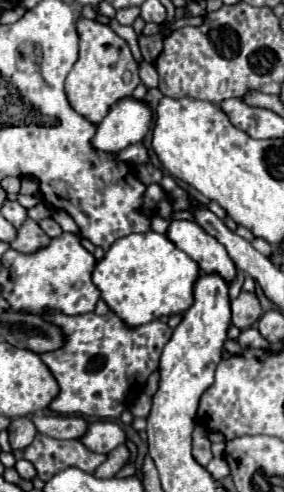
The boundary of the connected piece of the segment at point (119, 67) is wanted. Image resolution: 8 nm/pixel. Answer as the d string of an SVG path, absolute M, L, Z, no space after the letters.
M84 17L76 25L80 37L80 57L66 77L66 97L76 113L98 125L116 101L130 97L132 91L140 85L138 65L130 53L128 43L118 37L108 25Z

